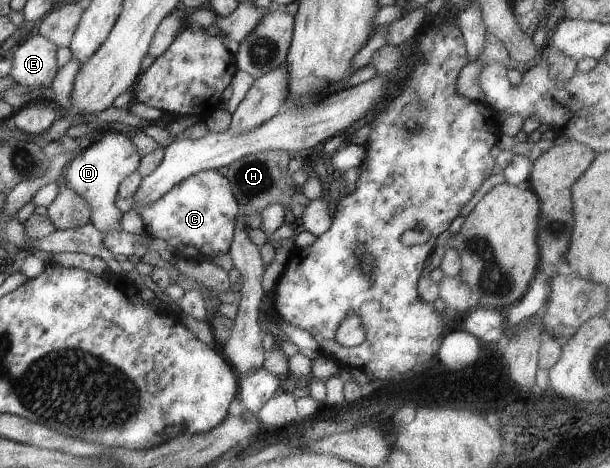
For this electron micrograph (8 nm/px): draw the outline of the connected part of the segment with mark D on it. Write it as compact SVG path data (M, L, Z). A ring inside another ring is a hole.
M104 130L94 137L91 144L84 147L70 162L62 174L62 181L73 188L82 198L85 198L91 208L91 223L103 233L110 231L124 231L120 220L124 213L115 205L119 187L127 176L135 173L142 156L137 151L132 139L126 135Z

